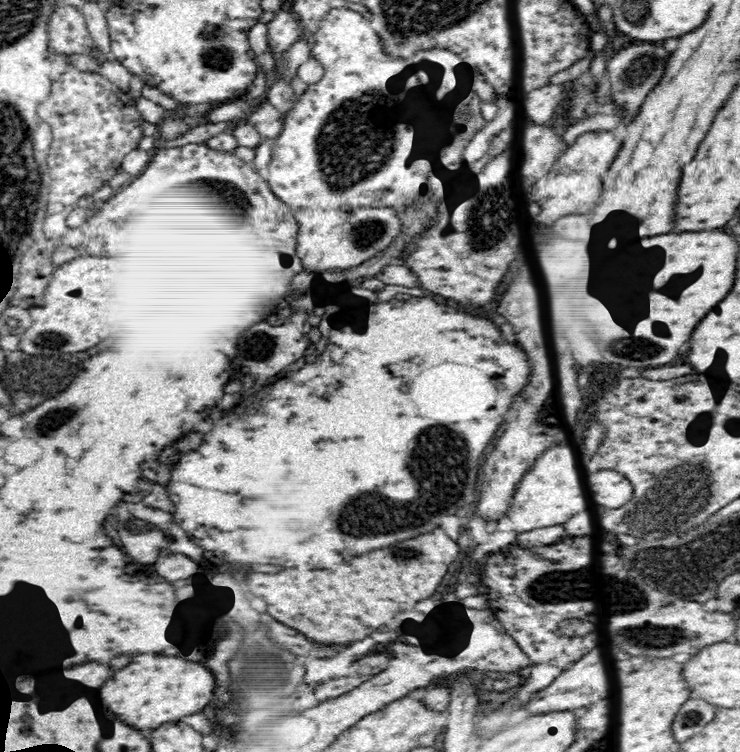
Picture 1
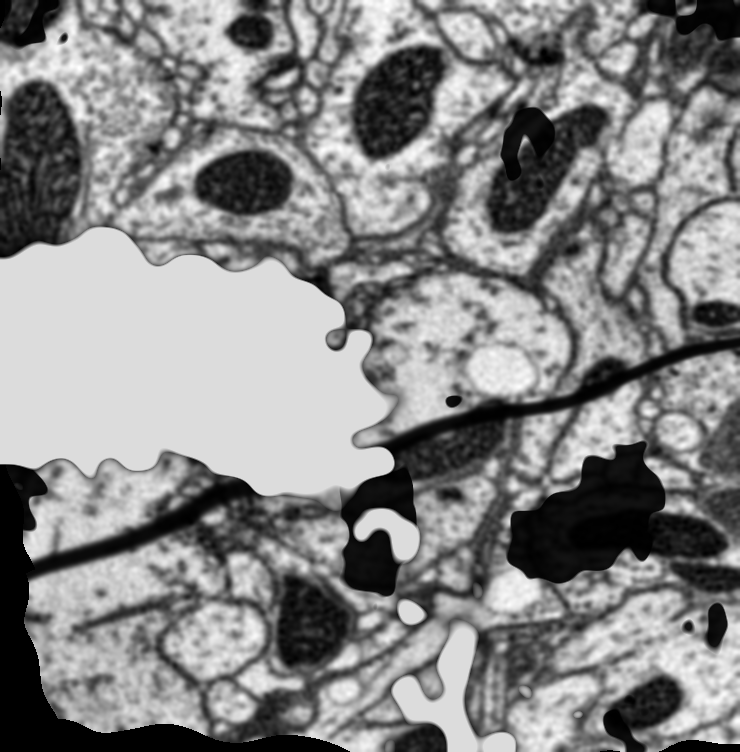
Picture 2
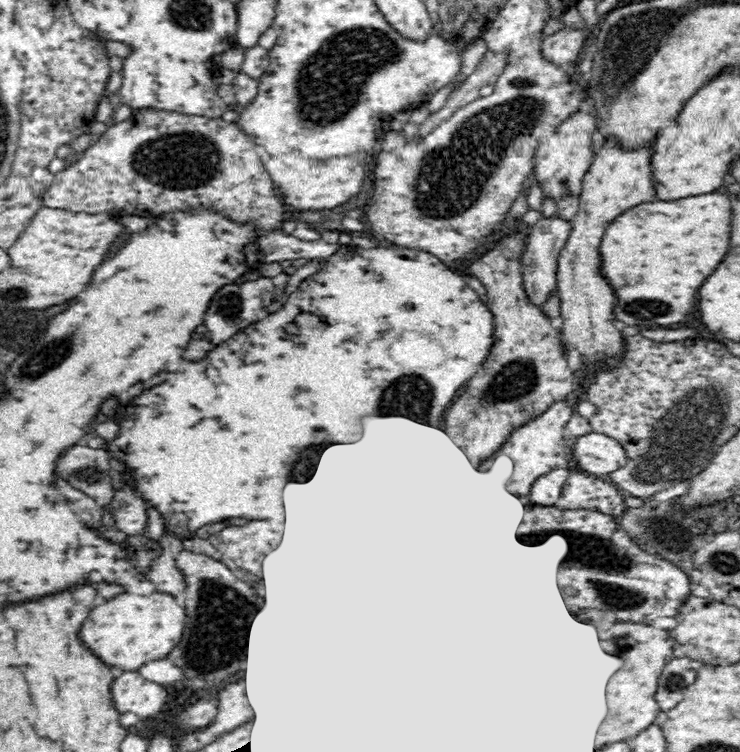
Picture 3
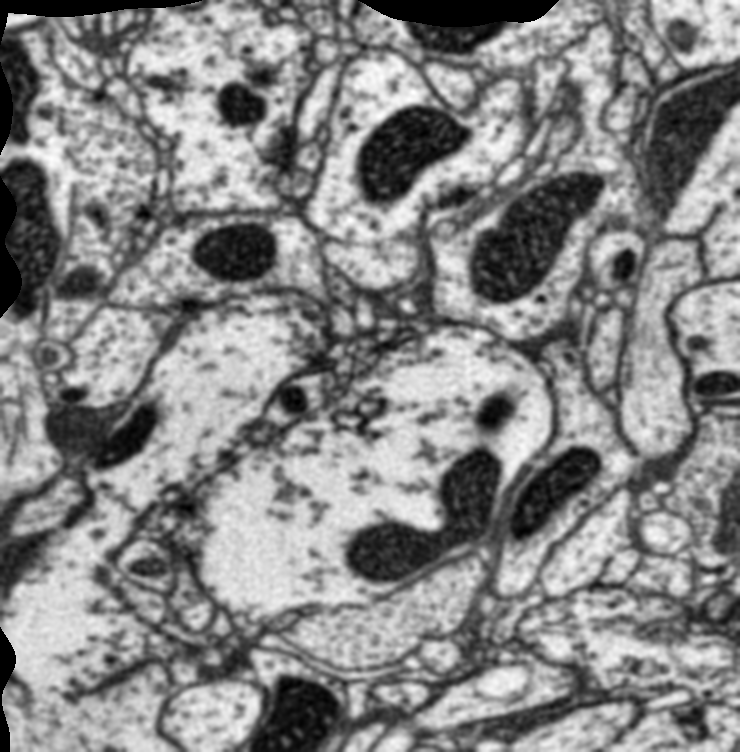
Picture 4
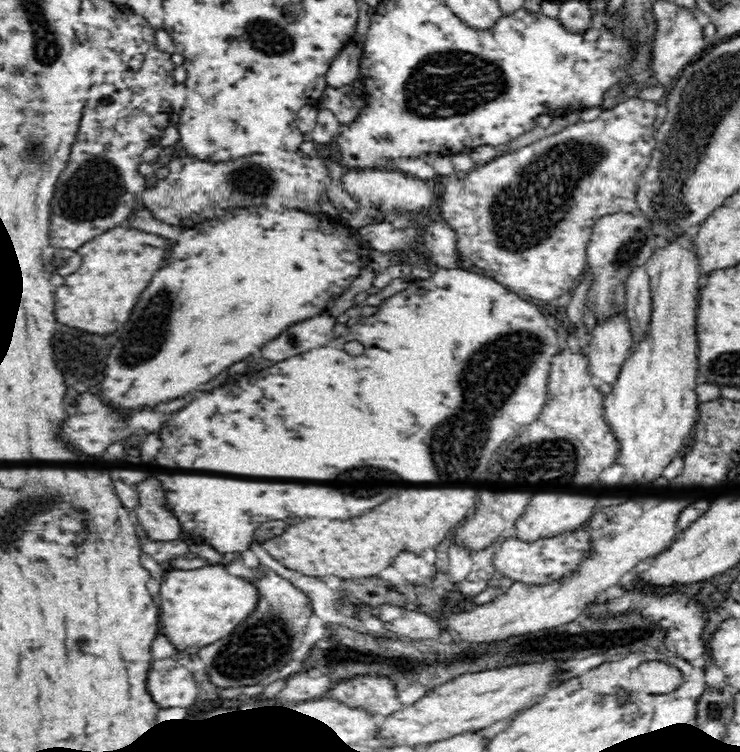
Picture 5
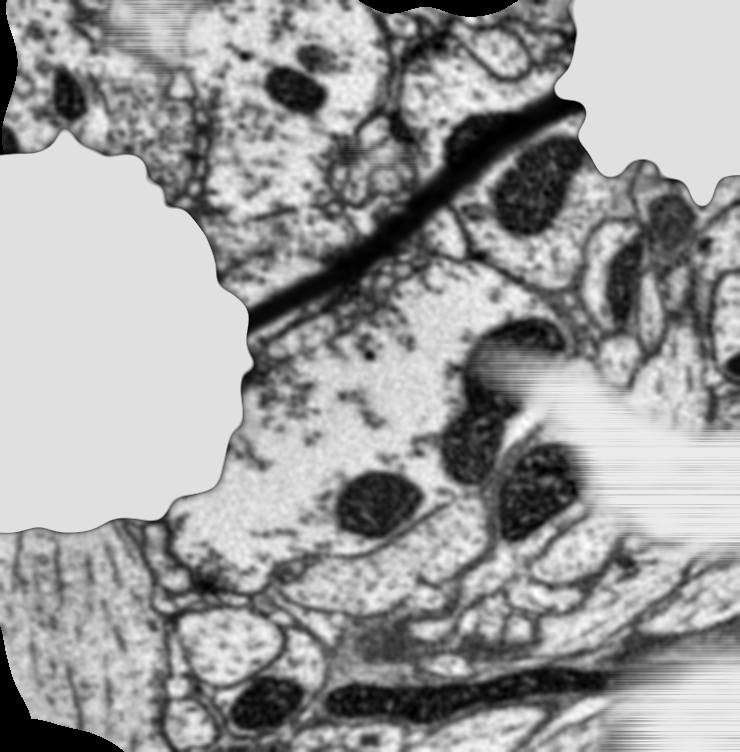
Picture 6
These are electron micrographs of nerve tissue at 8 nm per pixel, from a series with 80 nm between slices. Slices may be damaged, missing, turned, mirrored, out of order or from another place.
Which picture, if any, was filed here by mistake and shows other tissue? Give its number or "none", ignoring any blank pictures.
none

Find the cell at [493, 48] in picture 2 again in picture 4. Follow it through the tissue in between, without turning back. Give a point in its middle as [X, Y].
[456, 87]

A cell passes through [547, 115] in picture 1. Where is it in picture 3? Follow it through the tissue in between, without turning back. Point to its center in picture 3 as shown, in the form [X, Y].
[563, 48]

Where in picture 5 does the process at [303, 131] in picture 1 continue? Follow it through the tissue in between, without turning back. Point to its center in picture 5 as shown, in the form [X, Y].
[429, 85]

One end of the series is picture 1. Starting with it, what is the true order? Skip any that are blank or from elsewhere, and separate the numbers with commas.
1, 2, 3, 4, 5, 6

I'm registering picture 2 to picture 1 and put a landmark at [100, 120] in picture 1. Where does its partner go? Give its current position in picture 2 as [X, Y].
[140, 96]

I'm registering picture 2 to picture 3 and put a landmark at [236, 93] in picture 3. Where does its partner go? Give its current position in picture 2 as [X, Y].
[300, 112]

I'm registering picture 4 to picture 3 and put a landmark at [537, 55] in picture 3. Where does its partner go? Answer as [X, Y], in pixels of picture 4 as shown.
[591, 133]

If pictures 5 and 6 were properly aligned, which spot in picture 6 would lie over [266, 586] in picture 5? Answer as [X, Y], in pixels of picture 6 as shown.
[285, 629]

